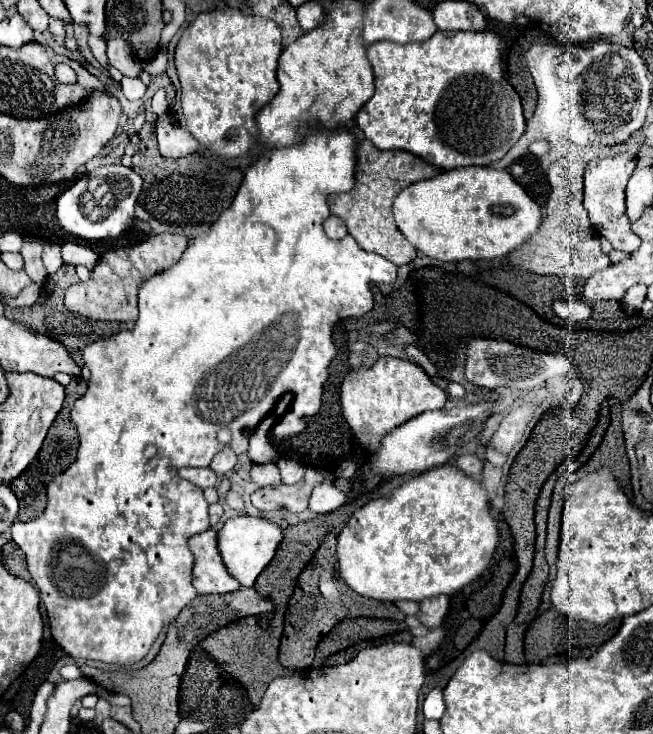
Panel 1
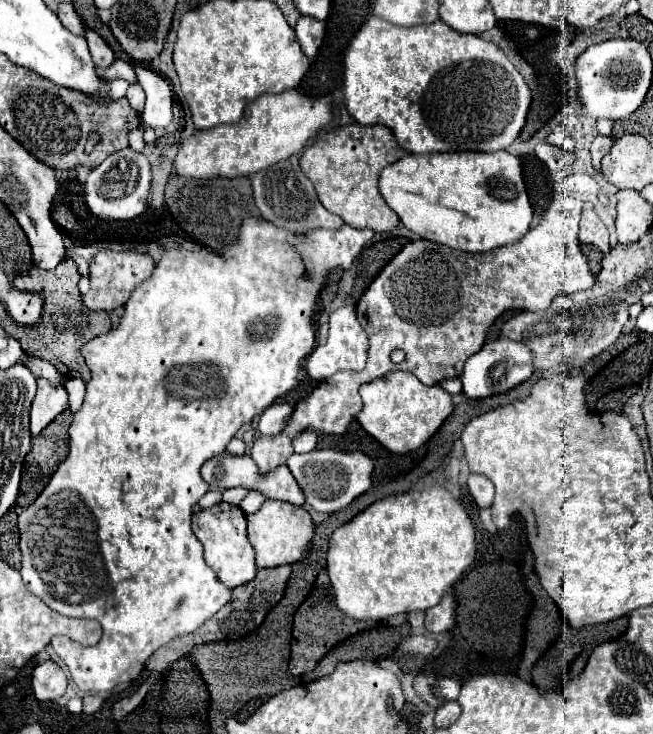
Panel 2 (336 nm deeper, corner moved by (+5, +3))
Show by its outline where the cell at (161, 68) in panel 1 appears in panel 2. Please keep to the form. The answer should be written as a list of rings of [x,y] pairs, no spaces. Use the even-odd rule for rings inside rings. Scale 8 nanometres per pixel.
[[[139,63],[133,65],[141,87],[147,93],[143,119],[151,127],[167,127],[171,123],[171,105],[173,105],[173,89],[171,85],[153,69],[143,67]]]

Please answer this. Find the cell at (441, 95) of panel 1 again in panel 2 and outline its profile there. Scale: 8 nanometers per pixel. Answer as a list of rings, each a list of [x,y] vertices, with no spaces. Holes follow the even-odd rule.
[[[371,17],[345,53],[345,105],[359,125],[389,127],[409,153],[493,153],[517,139],[531,91],[493,41],[457,33],[441,19],[431,25],[397,27]]]

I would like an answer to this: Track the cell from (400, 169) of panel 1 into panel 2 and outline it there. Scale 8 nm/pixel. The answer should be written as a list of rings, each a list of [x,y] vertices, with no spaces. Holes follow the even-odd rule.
[[[345,125],[323,133],[311,147],[305,149],[299,165],[307,179],[313,183],[319,201],[327,211],[339,215],[355,229],[371,229],[375,233],[391,233],[399,225],[399,217],[385,205],[377,191],[381,171],[405,157],[393,133],[383,125]]]

